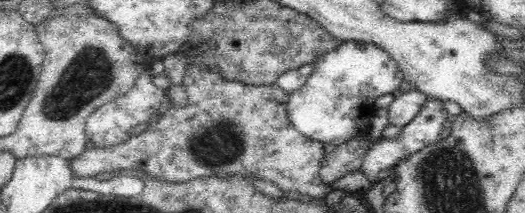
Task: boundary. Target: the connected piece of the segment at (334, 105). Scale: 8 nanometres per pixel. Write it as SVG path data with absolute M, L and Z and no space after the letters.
M341 42L312 64L314 69L308 82L288 95L287 116L304 137L334 146L369 130L376 98L391 94L404 80L396 61L372 43Z

